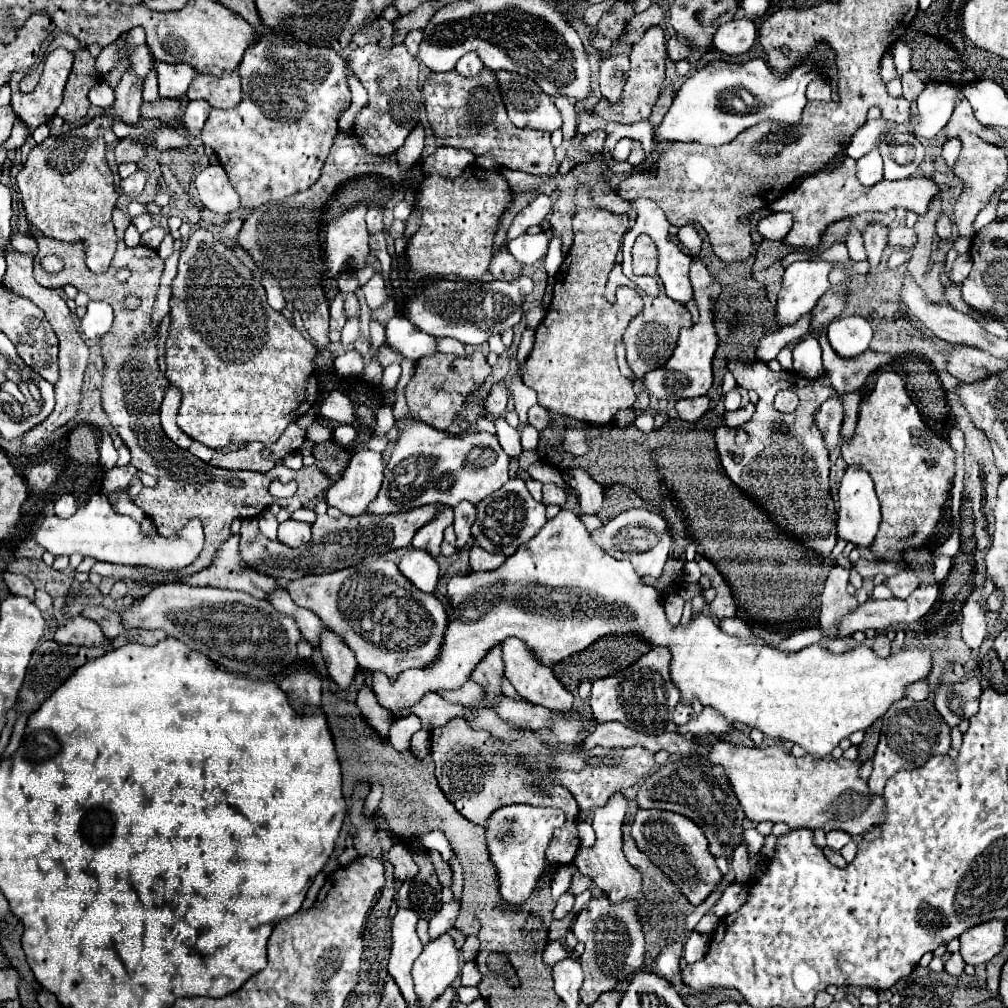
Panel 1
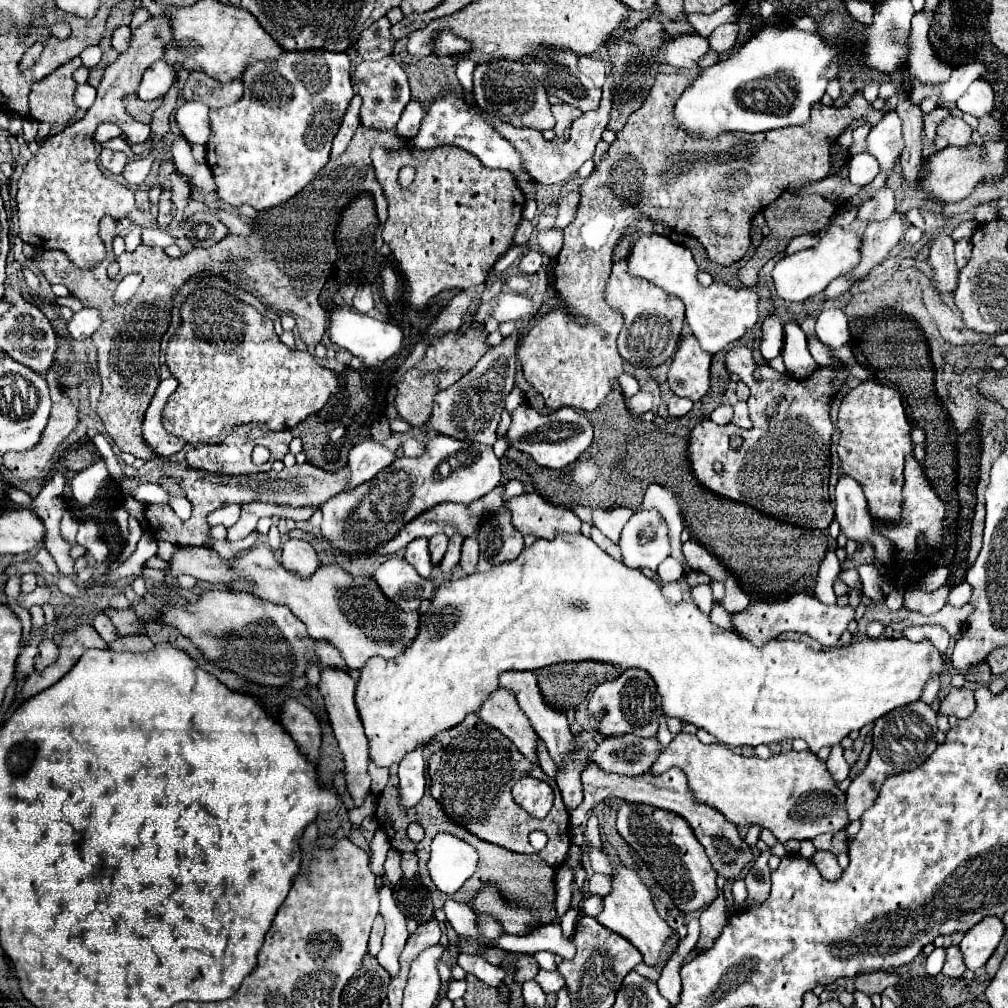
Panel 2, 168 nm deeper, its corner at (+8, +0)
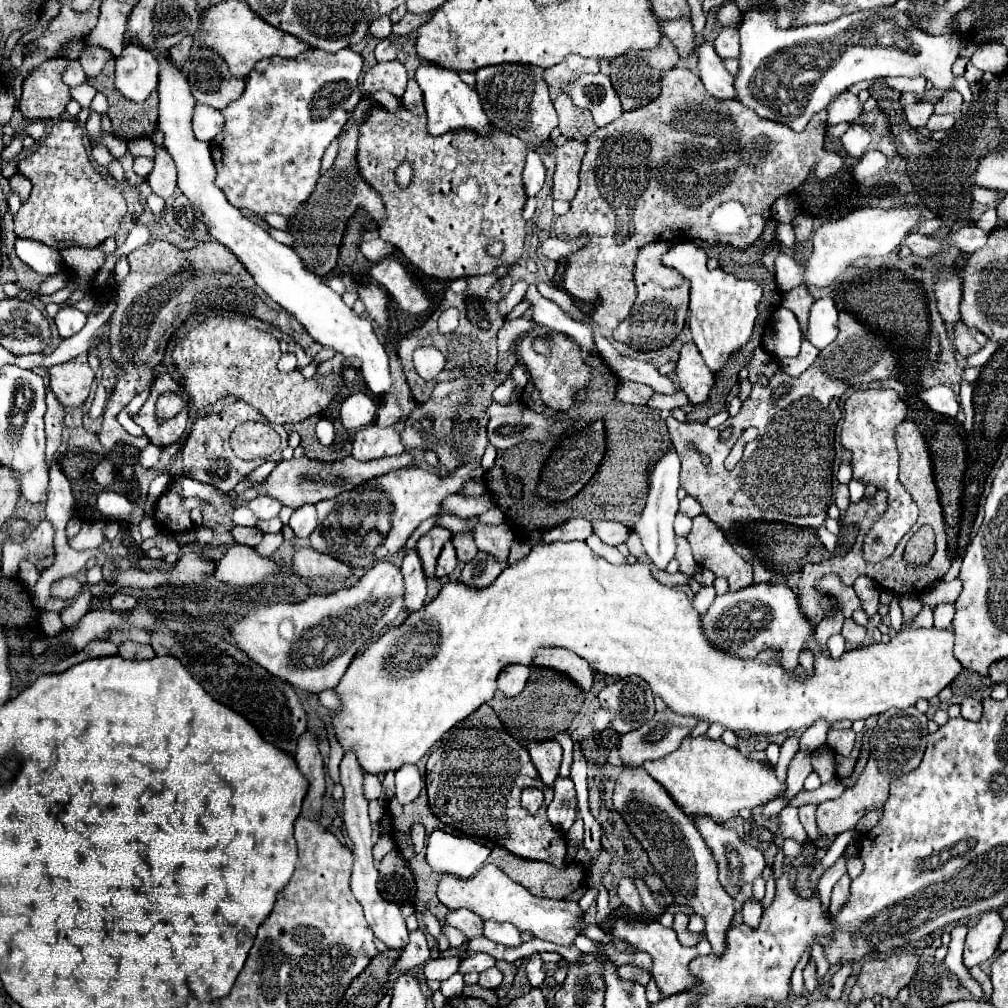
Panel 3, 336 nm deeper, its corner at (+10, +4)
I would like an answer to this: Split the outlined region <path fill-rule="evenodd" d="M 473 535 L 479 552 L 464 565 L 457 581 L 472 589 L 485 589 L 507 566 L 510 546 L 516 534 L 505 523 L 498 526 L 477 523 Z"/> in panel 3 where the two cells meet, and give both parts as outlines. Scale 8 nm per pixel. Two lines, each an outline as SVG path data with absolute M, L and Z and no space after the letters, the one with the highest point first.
M477 523L473 528L473 535L479 552L490 555L504 567L507 566L510 546L516 536L510 526L505 525L505 523L498 526Z
M478 552L474 559L464 565L457 581L472 589L485 589L494 583L503 568L492 556Z

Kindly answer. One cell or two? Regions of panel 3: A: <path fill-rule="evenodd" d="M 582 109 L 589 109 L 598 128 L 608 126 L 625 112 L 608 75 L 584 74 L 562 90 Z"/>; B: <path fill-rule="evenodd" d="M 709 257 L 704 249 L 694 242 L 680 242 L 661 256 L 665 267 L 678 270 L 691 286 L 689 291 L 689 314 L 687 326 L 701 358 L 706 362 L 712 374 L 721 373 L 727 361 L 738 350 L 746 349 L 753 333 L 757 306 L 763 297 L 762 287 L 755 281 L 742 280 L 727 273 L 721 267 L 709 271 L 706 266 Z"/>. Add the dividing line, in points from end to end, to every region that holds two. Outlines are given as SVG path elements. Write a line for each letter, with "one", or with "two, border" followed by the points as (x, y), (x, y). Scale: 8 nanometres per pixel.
A: one
B: one

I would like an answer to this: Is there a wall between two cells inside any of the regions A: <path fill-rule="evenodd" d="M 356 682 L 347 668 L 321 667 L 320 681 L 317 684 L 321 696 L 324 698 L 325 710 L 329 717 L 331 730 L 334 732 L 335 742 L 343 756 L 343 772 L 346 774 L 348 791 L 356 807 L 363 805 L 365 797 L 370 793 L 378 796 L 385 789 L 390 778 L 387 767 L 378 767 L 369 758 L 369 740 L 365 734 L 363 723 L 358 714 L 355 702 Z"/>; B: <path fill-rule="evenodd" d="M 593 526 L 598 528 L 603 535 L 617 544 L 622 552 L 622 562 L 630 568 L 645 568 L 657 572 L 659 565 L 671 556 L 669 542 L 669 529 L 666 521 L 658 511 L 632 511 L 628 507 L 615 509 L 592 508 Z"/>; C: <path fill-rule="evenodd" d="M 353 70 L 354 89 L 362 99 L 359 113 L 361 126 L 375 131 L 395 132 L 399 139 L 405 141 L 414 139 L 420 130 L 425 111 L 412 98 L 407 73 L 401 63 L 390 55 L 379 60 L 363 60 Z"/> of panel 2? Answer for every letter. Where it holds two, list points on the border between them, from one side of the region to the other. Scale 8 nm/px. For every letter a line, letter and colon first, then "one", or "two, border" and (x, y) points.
A: two, border (369, 758), (366, 768), (370, 779), (369, 791)
B: two, border (635, 512), (623, 524), (617, 543)
C: two, border (412, 98), (397, 120), (396, 131)

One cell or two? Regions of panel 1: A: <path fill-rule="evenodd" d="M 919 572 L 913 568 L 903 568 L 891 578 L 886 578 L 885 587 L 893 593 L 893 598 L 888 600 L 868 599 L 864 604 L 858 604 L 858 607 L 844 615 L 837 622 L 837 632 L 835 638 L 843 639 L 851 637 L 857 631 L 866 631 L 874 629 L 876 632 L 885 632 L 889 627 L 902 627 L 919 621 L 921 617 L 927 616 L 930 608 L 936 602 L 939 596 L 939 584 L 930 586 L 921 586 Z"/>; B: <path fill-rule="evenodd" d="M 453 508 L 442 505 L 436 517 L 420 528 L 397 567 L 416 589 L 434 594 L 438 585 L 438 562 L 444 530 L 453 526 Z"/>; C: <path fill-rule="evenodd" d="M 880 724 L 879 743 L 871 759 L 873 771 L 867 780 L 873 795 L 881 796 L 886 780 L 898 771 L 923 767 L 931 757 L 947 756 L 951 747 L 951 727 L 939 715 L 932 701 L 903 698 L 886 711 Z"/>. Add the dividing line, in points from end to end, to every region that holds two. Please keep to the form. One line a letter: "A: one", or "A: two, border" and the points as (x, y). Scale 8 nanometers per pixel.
A: two, border (920, 586), (903, 599), (893, 598)
B: two, border (410, 547), (425, 550), (436, 558)
C: one

